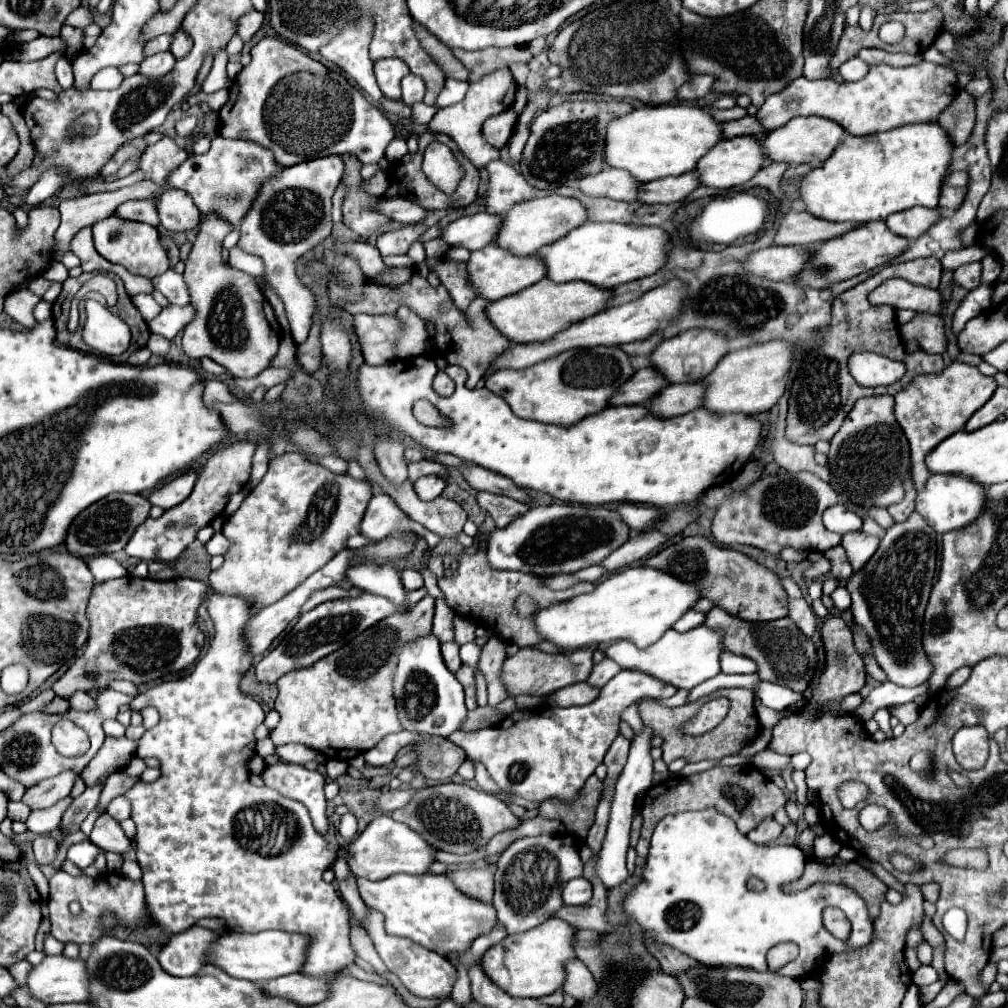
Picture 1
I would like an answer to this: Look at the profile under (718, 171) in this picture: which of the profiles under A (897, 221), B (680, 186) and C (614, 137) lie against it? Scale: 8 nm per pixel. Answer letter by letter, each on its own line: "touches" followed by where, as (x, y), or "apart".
A: apart
B: touches (698, 176)
C: touches (705, 153)

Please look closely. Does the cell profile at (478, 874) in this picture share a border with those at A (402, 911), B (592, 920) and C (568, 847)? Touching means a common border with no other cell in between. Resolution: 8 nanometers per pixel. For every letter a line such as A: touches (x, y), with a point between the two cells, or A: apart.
A: touches (465, 893)
B: apart
C: touches (493, 883)

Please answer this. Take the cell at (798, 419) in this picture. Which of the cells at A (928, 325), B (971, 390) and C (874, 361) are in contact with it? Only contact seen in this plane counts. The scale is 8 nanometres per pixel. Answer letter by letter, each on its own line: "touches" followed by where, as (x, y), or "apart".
A: touches (929, 351)
B: touches (916, 376)
C: touches (877, 354)

